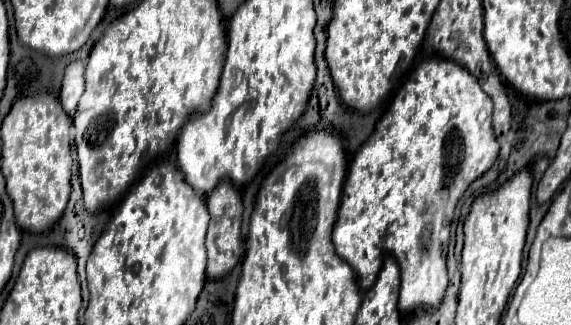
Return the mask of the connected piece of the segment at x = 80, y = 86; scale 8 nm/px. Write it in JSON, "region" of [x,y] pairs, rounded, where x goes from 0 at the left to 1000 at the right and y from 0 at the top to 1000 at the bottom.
{"region":[[[130,185],[112,215],[105,314],[123,357],[133,345],[133,320],[147,283],[147,203],[151,197],[144,185]]]}

